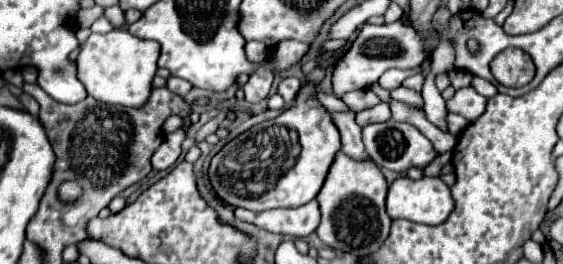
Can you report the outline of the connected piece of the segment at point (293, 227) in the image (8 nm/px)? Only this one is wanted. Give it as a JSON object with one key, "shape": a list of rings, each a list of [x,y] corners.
{"shape":[[[312,200],[300,208],[292,208],[292,210],[266,210],[266,212],[250,212],[244,208],[236,210],[236,216],[240,220],[252,222],[268,232],[274,234],[288,234],[288,236],[310,236],[318,224],[320,224],[320,210],[318,210],[318,202]]]}

